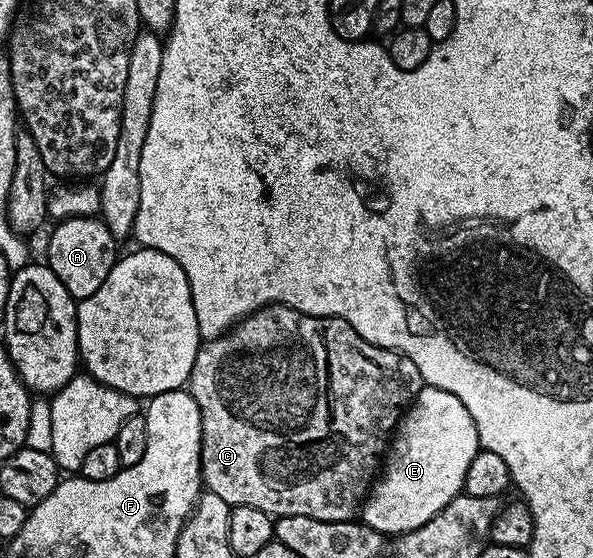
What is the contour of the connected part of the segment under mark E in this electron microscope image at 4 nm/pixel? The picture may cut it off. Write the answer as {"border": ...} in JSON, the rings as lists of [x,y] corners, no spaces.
{"border":[[[425,385],[394,430],[382,472],[362,502],[363,524],[385,535],[399,535],[430,523],[450,499],[464,493],[466,471],[480,450],[474,419],[462,407],[462,399]]]}

